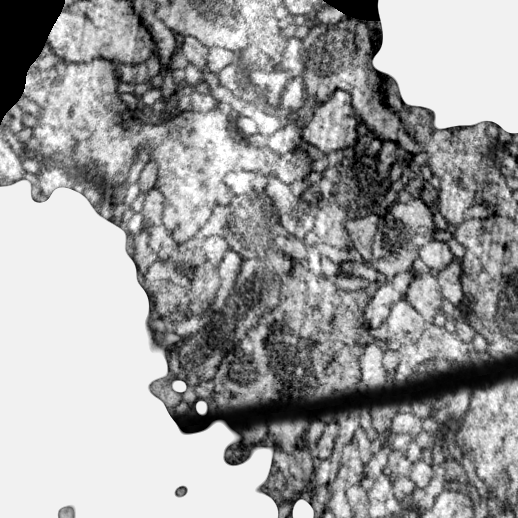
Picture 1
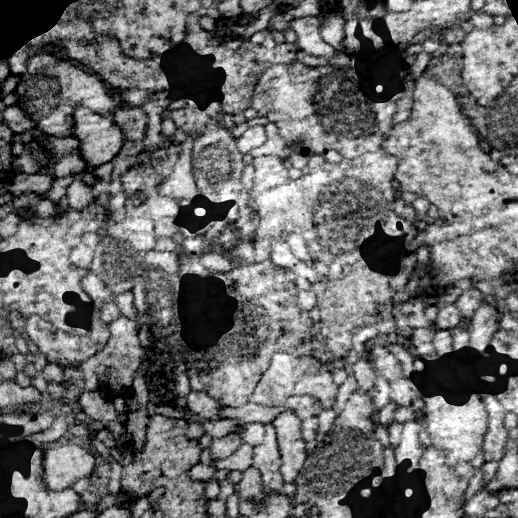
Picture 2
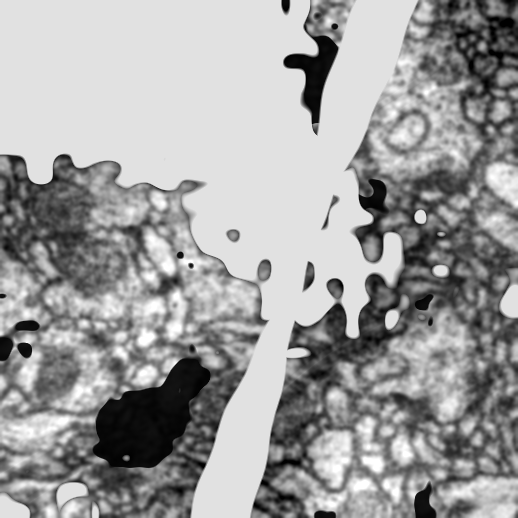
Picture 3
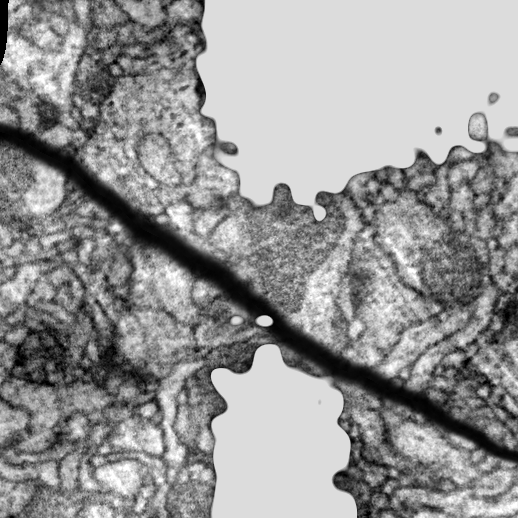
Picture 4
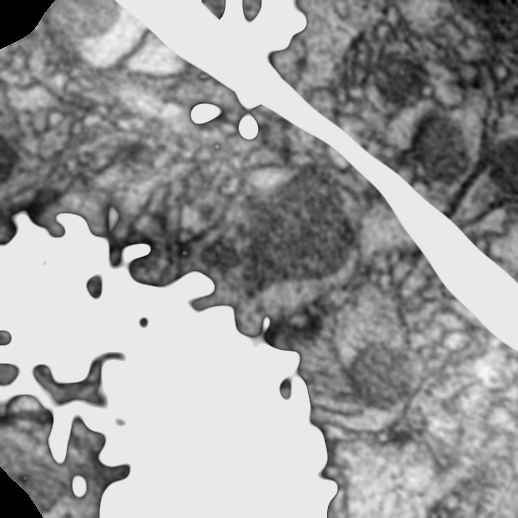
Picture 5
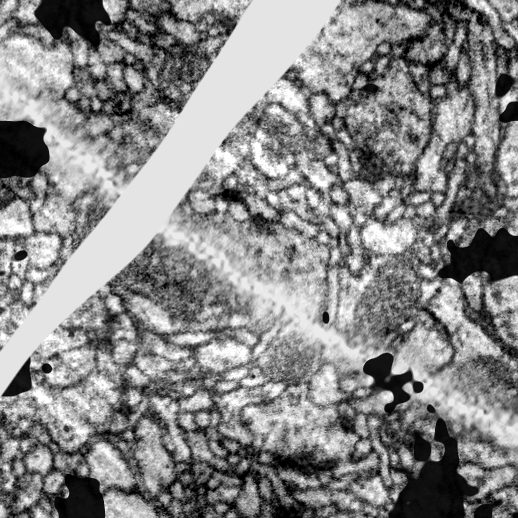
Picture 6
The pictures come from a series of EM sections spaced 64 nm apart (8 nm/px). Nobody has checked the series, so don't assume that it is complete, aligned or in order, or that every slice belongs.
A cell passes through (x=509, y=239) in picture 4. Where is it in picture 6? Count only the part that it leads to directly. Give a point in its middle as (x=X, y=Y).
(x=145, y=24)

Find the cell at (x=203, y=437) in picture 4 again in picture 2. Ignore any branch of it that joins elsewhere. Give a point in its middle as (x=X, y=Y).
(x=79, y=194)

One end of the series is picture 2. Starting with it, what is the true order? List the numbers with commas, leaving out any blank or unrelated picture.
2, 1, 3, 6, 5, 4

